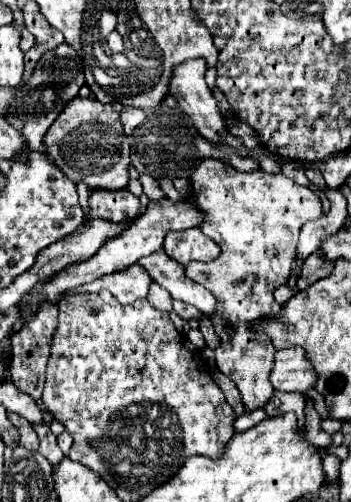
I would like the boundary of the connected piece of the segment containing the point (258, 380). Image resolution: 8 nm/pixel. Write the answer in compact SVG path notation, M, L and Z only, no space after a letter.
M210 158L192 170L190 184L192 200L204 214L200 230L220 246L220 256L212 262L190 262L186 276L210 290L220 302L210 316L216 336L220 338L220 328L226 322L234 326L234 336L228 338L224 334L220 346L214 350L218 370L238 386L248 412L264 408L274 394L268 376L276 348L266 334L252 330L252 322L280 314L282 306L276 304L274 290L288 282L300 226L324 214L322 200L316 192L296 184L284 174L268 174L262 170L244 174Z

